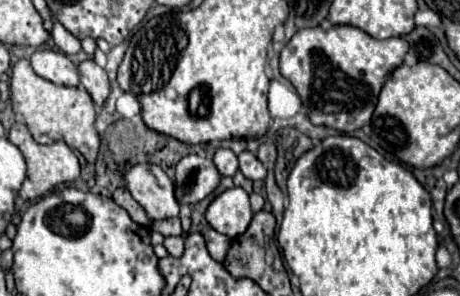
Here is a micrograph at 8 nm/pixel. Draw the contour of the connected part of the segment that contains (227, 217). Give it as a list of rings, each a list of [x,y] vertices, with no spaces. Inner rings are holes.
[[[232,187],[218,195],[206,209],[206,221],[230,239],[242,235],[252,221],[248,193],[242,187]]]

